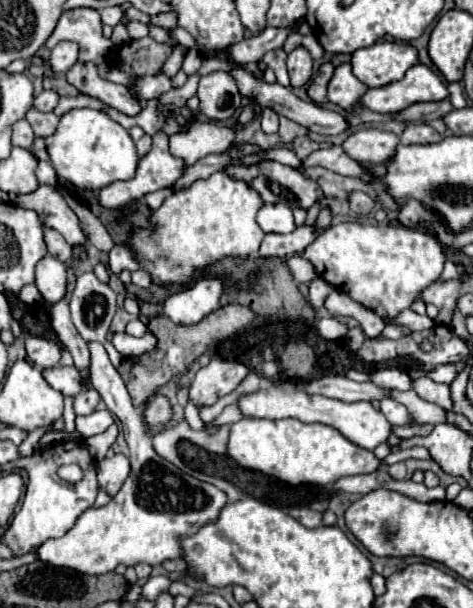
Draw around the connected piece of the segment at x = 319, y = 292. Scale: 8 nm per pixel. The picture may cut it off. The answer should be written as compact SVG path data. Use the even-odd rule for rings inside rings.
M315 277L315 279L311 281L311 285L309 285L309 297L307 297L309 305L311 305L313 309L321 309L325 297L327 297L331 291L333 291L333 287L331 287L327 281L321 281L321 277Z

